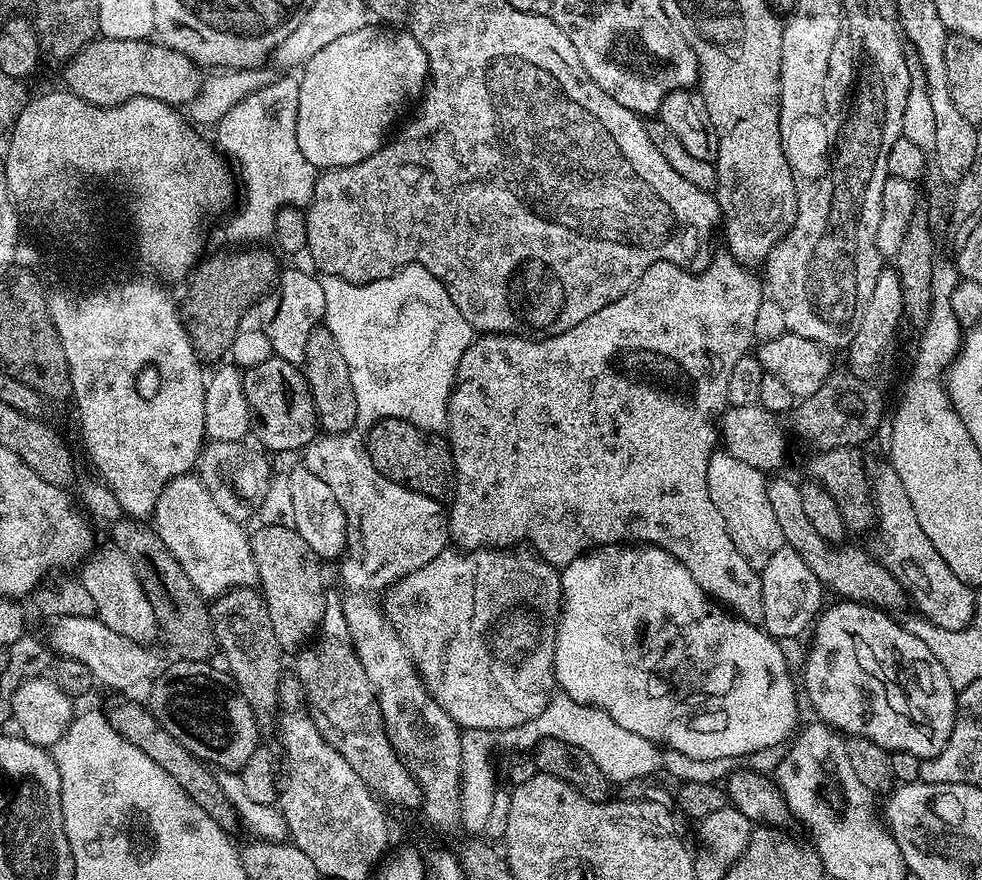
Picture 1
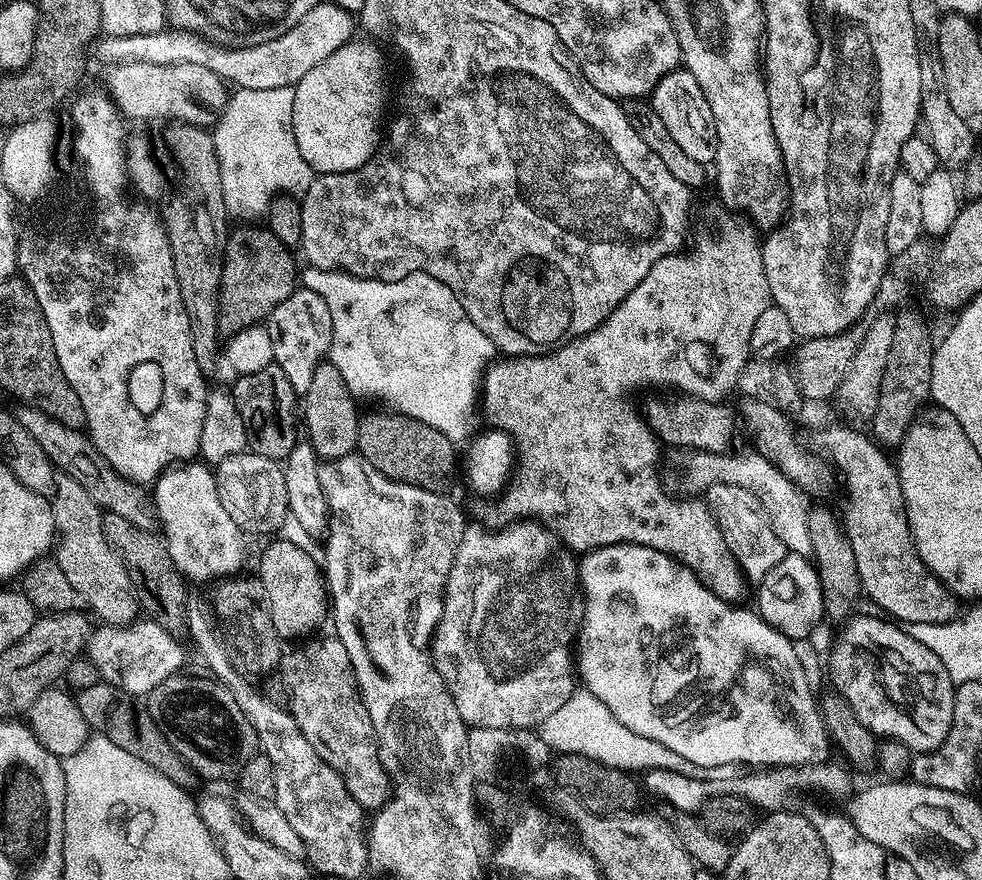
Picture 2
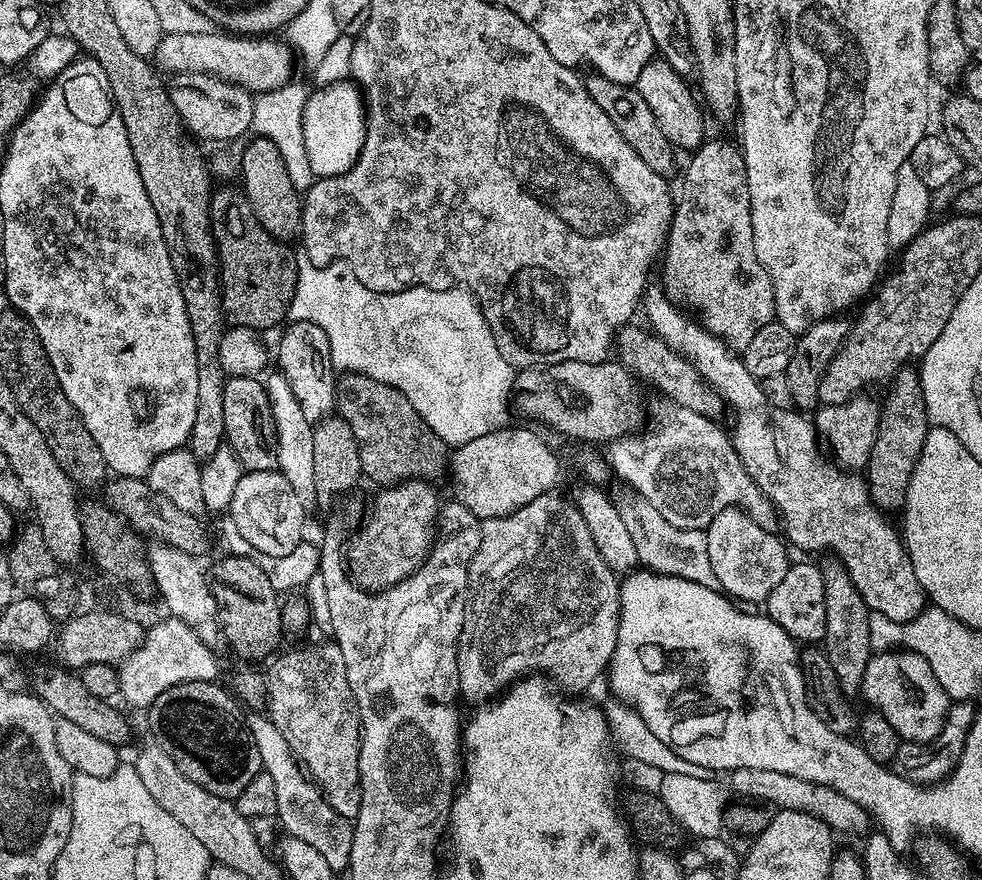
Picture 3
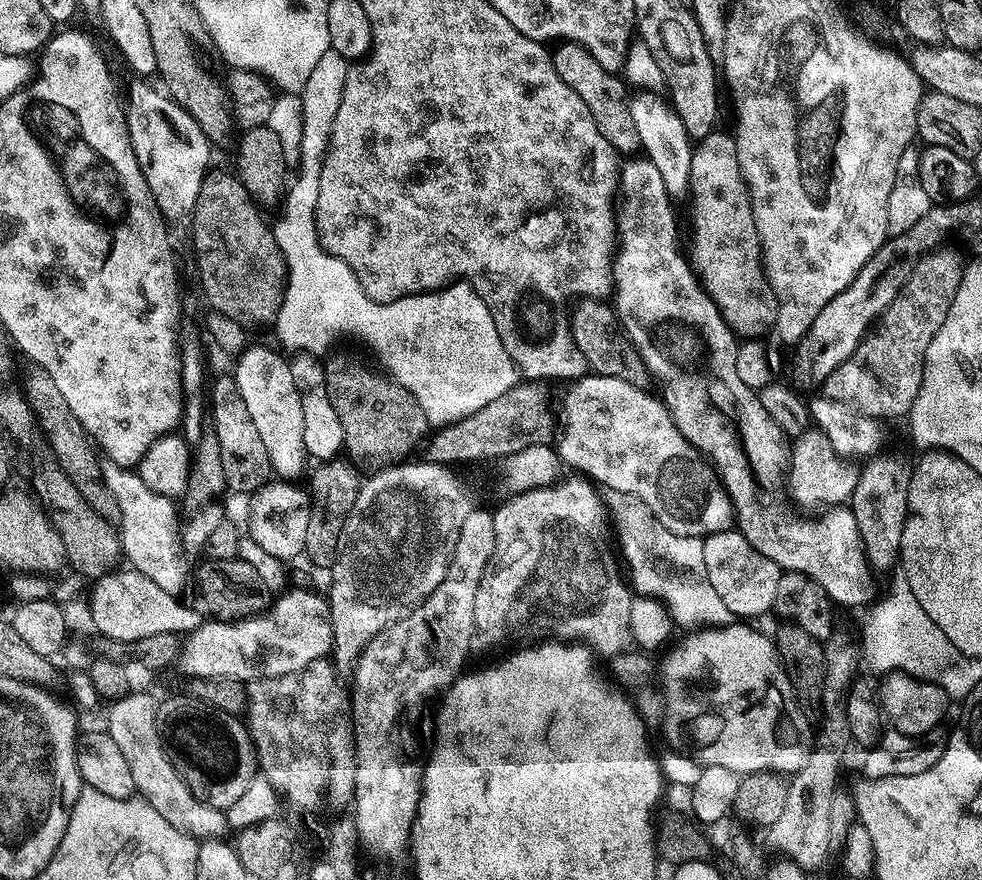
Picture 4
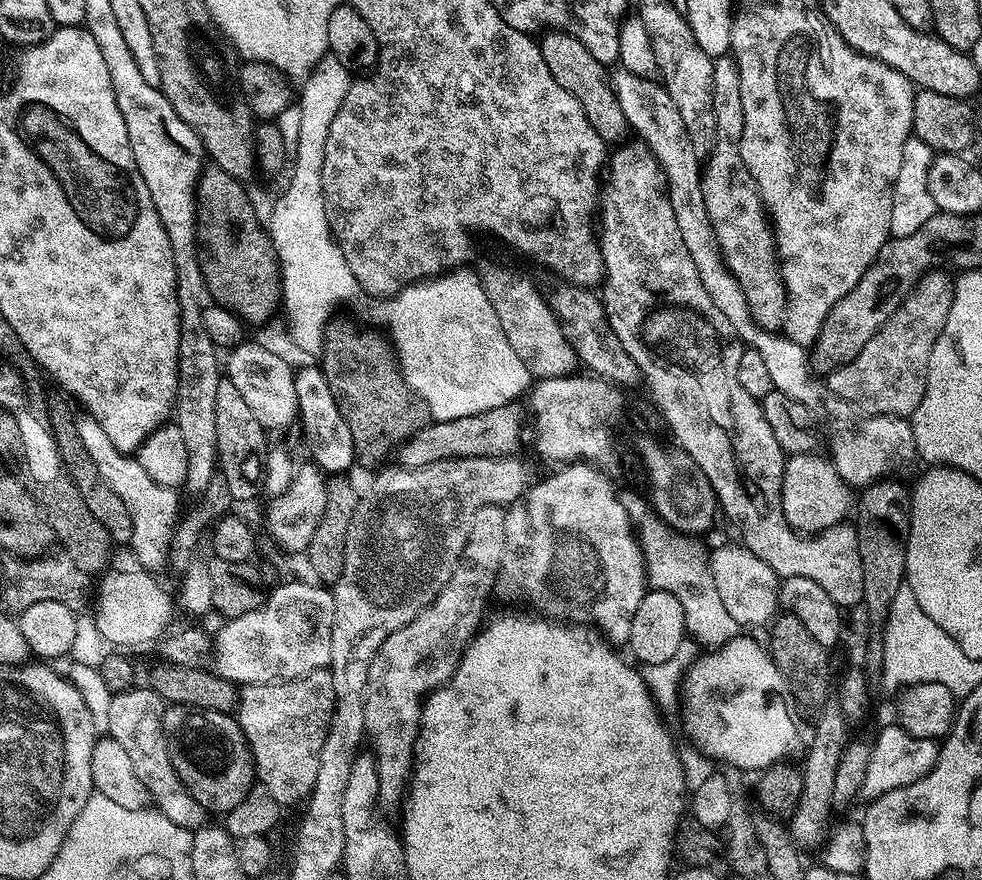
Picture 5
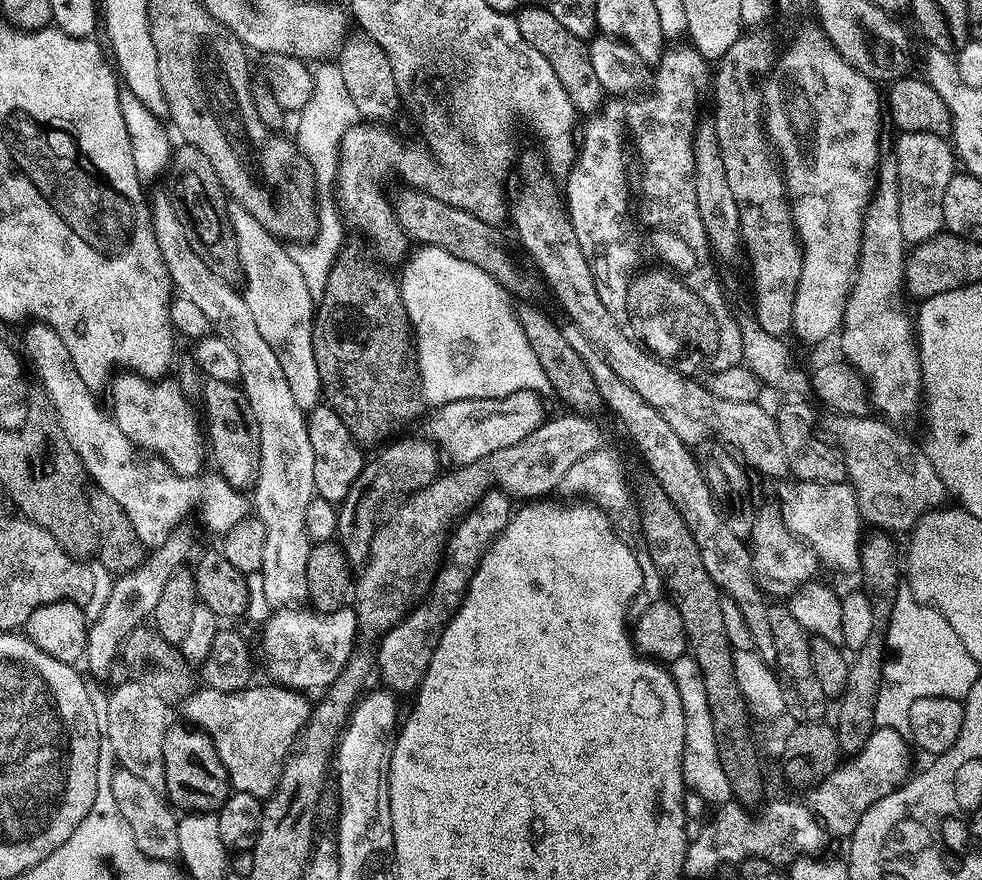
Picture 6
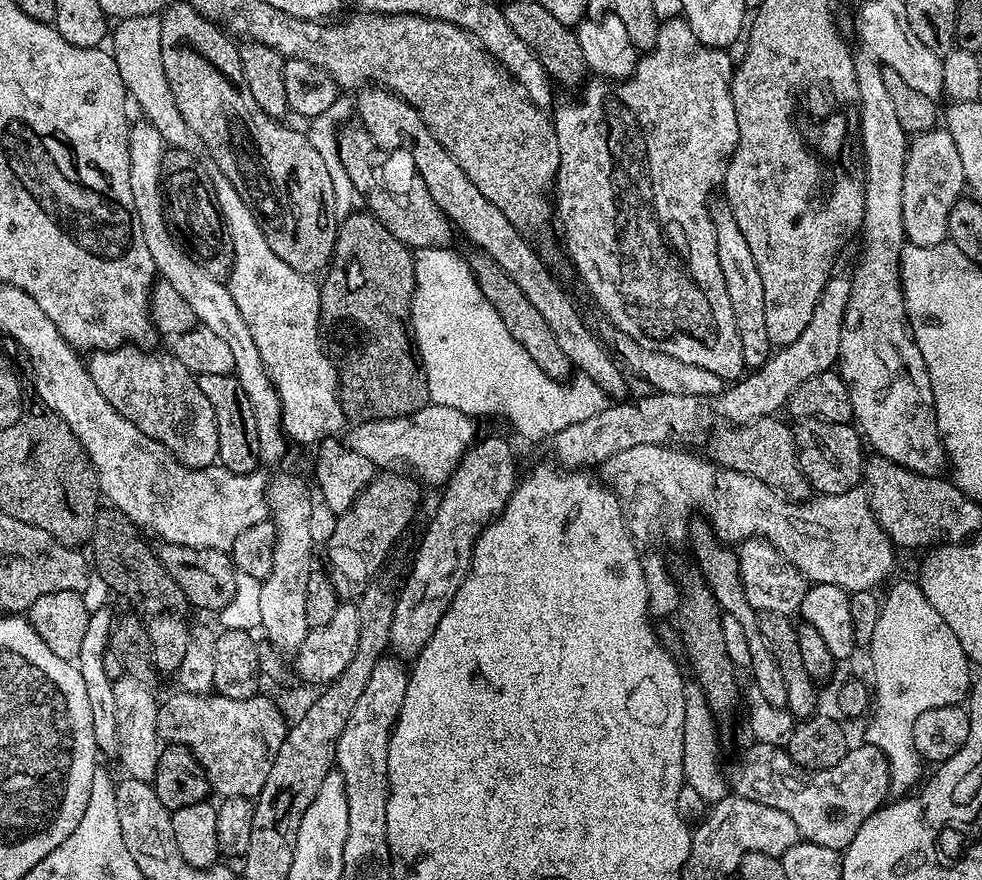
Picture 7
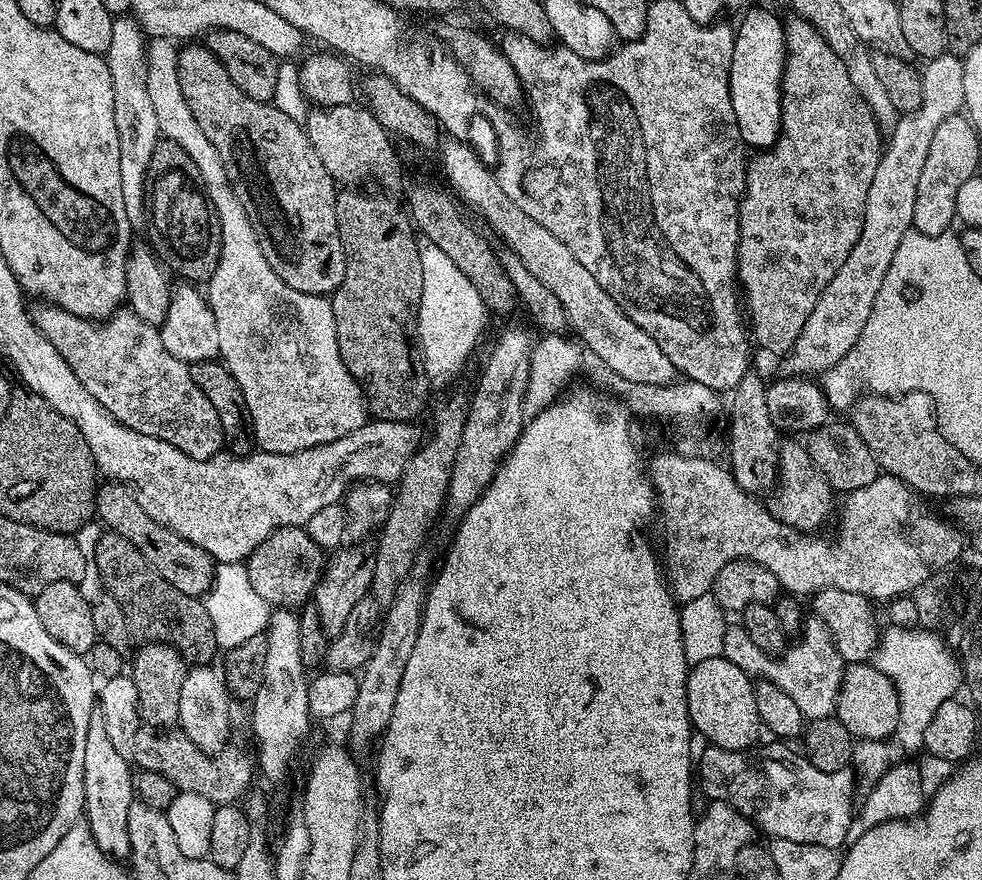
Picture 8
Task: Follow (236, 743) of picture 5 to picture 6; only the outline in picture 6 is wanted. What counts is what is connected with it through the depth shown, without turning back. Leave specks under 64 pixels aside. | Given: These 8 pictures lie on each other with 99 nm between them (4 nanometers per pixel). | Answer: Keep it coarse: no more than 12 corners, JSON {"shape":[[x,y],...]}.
{"shape":[[169,723],[166,799],[217,813],[233,791],[207,732]]}

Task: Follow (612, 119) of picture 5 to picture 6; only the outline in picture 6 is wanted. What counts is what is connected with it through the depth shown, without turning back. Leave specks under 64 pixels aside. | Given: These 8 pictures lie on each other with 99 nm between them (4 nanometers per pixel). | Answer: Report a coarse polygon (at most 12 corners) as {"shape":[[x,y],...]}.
{"shape":[[545,8],[515,13],[522,38],[550,62],[577,113],[606,93],[589,45]]}

